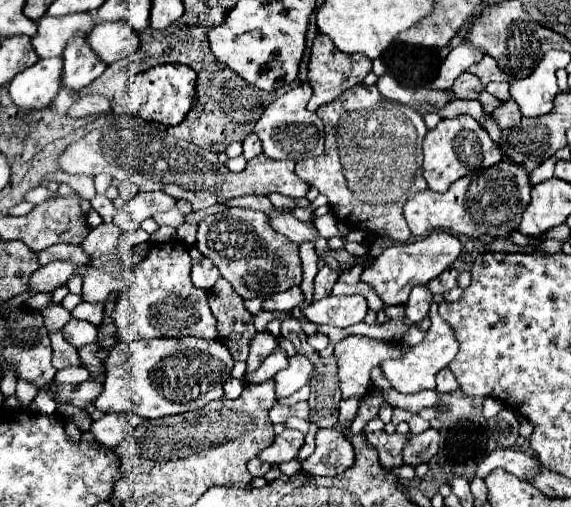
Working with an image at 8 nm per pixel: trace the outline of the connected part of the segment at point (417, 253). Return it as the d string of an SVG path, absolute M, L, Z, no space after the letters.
M431 232L423 240L417 242L403 242L385 248L361 274L361 280L377 292L377 296L387 306L403 306L407 302L407 296L413 286L427 284L435 276L439 276L443 270L447 270L461 254L461 244L455 236L447 232Z

